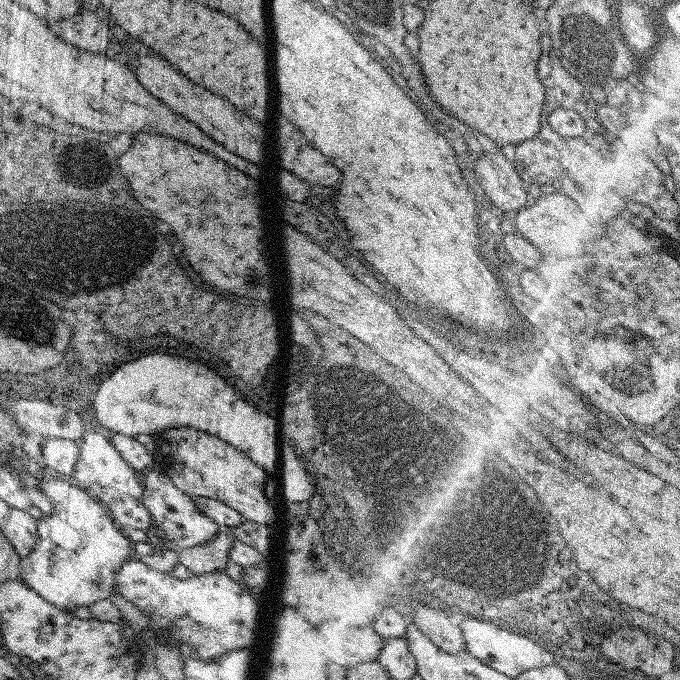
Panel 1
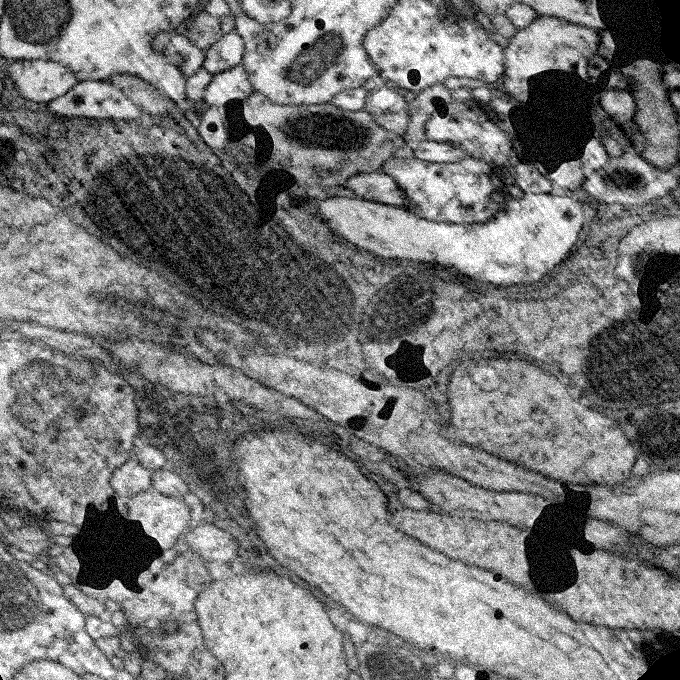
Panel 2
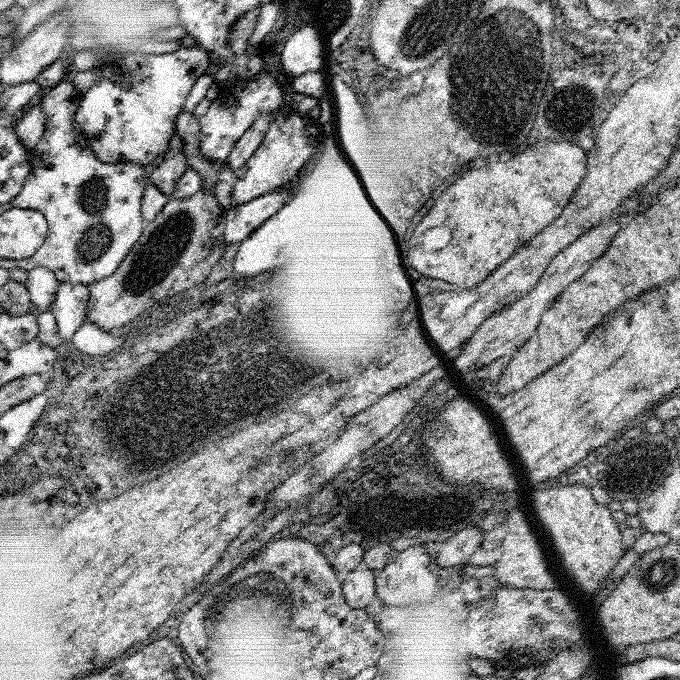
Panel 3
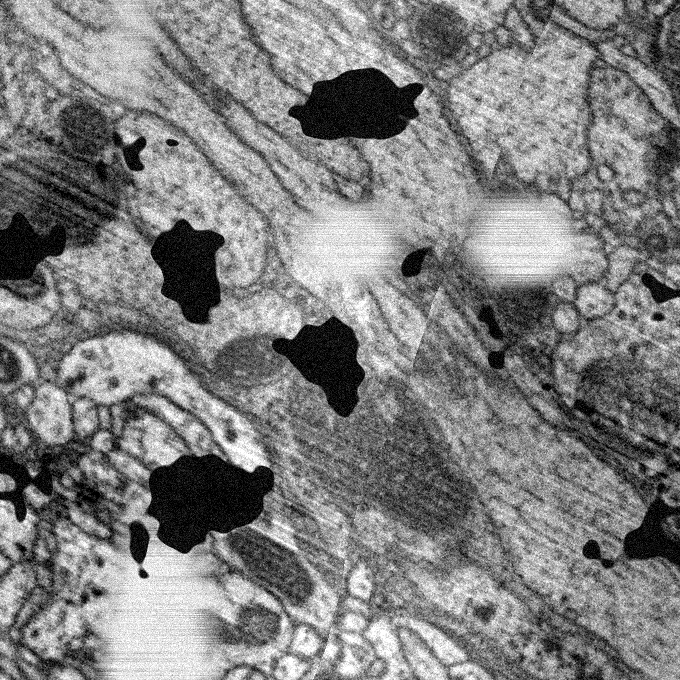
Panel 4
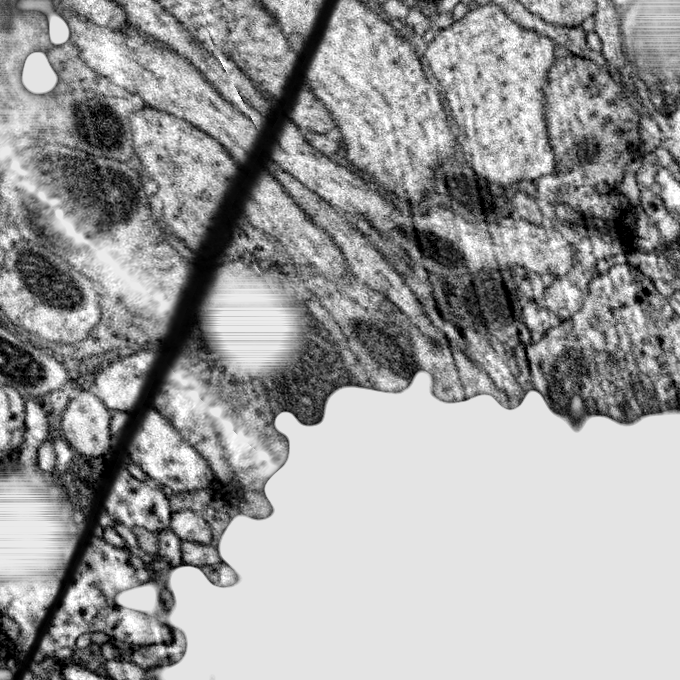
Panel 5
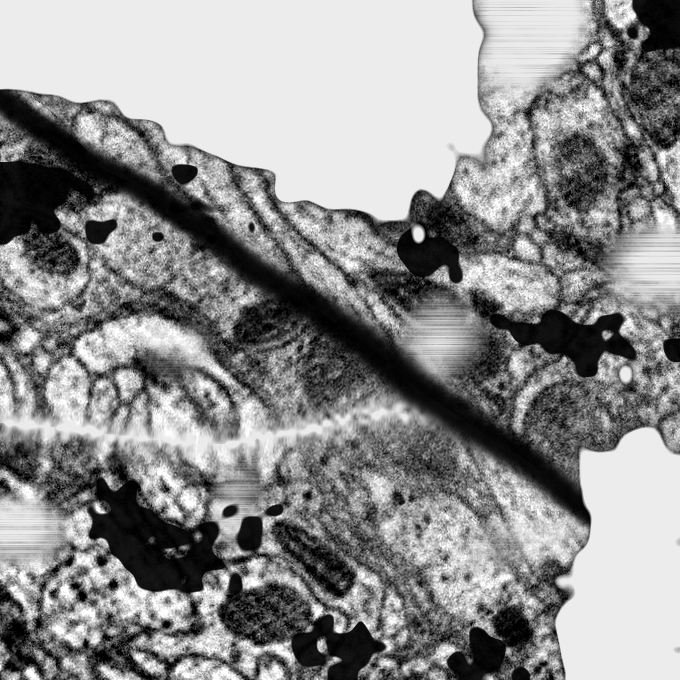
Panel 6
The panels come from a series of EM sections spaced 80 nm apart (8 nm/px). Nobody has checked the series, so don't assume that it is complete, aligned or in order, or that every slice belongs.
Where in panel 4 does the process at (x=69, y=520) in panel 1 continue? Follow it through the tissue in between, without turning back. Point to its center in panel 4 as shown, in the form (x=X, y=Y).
(x=0, y=513)

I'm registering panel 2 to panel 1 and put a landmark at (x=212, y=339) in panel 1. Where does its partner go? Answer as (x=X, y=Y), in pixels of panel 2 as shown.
(x=496, y=314)

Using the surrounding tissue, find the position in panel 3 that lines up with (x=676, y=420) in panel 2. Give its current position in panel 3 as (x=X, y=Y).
(x=564, y=95)

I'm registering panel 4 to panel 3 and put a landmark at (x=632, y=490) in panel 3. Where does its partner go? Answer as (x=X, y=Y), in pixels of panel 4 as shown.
(x=461, y=38)

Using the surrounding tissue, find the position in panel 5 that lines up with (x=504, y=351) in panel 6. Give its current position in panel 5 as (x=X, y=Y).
(x=518, y=308)

